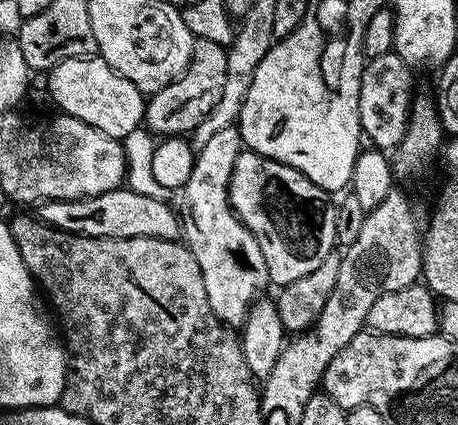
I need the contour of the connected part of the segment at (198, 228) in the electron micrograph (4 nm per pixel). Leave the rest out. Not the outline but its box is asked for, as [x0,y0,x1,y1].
[179,125,270,328]

